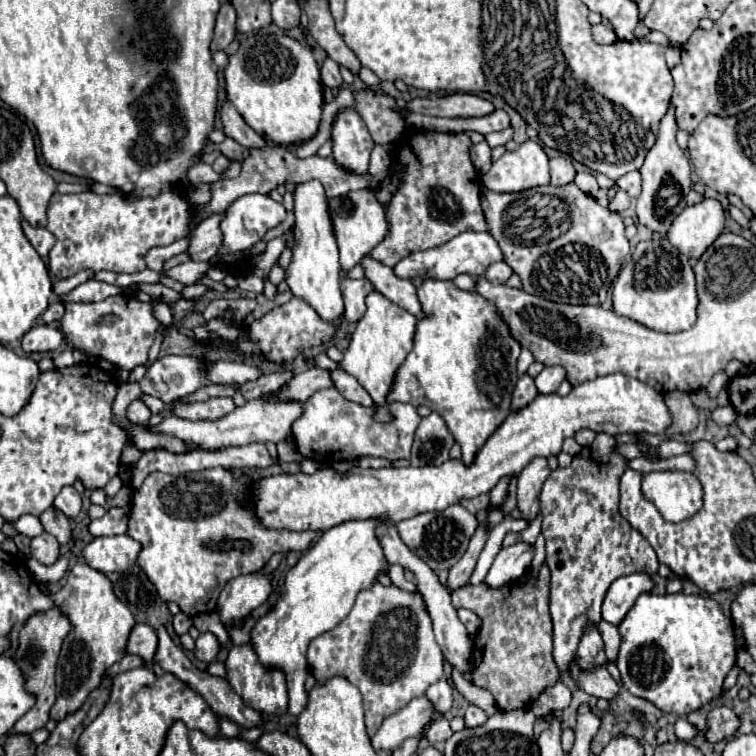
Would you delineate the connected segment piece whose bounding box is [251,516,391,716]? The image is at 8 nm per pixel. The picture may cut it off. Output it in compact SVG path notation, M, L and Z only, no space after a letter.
M389 518L349 520L333 526L321 534L315 546L293 566L285 578L279 598L271 612L267 612L253 628L251 642L259 654L259 662L267 668L279 668L287 674L289 714L299 716L307 706L307 692L303 688L307 678L305 652L313 638L333 630L351 610L357 594L371 588L381 572L389 572L389 562L375 530L381 524L391 524Z

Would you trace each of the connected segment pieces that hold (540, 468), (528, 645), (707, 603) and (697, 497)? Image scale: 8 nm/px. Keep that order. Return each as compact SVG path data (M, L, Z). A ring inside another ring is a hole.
M533 458L517 476L517 508L523 512L523 518L533 520L539 512L539 494L543 482L549 478L551 468L547 464L547 458Z
M543 564L539 574L533 576L531 570L513 584L505 584L501 588L491 588L489 584L465 586L463 590L453 592L455 608L469 608L481 618L481 630L473 642L473 684L485 688L493 694L497 706L501 710L517 710L529 708L531 702L549 686L553 686L561 674L553 662L553 624L549 616L549 580L551 572Z
M641 594L633 608L623 618L623 630L619 624L621 646L617 654L617 668L621 672L621 686L633 696L653 702L659 710L669 714L689 714L707 706L723 690L723 682L737 660L733 622L723 614L717 600L703 594Z
M647 472L641 480L641 492L667 522L683 522L703 506L703 486L691 472Z

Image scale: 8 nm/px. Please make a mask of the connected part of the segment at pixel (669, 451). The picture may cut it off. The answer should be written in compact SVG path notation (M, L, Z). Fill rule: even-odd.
M667 440L659 444L659 456L663 458L671 458L671 456L679 456L679 454L687 454L689 450L693 450L693 442L677 442L677 440Z

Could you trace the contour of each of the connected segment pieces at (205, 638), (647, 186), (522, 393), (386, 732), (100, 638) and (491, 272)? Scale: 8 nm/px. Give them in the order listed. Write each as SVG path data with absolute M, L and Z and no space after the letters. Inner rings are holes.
M205 632L197 638L197 648L195 648L195 656L197 660L211 664L219 654L219 642L211 632Z
M673 106L665 114L663 122L659 124L659 134L655 146L647 152L645 164L641 166L641 176L643 176L643 192L637 198L637 220L639 224L647 226L649 230L665 236L671 228L671 222L681 214L681 210L687 206L687 192L691 190L691 162L685 156L685 152L679 148L675 142L675 116L673 116Z
M523 374L515 386L515 392L513 392L513 402L511 402L511 410L519 410L523 406L527 406L527 402L531 402L531 398L535 398L539 392L537 392L537 386L535 386L535 380L529 376L529 374Z
M425 696L411 700L403 710L389 716L377 734L371 738L375 750L395 750L403 740L419 736L423 728L423 712L429 712L429 700Z
M79 562L71 568L67 584L55 593L49 590L47 584L38 585L71 620L71 632L63 642L57 662L57 702L51 708L51 718L59 722L69 712L75 712L79 706L83 706L89 692L99 686L101 674L125 656L127 636L135 620L131 610L127 610L127 606L115 598L107 576L99 570L93 570L85 562Z
M495 262L487 268L485 272L485 278L491 282L491 284L505 284L509 280L509 276L513 274L511 266L507 262Z

